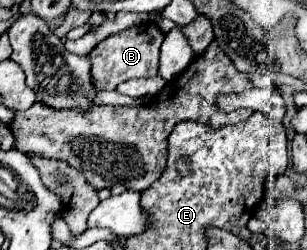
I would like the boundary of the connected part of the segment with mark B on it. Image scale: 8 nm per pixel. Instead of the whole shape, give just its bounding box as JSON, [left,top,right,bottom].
[89,22,163,90]

